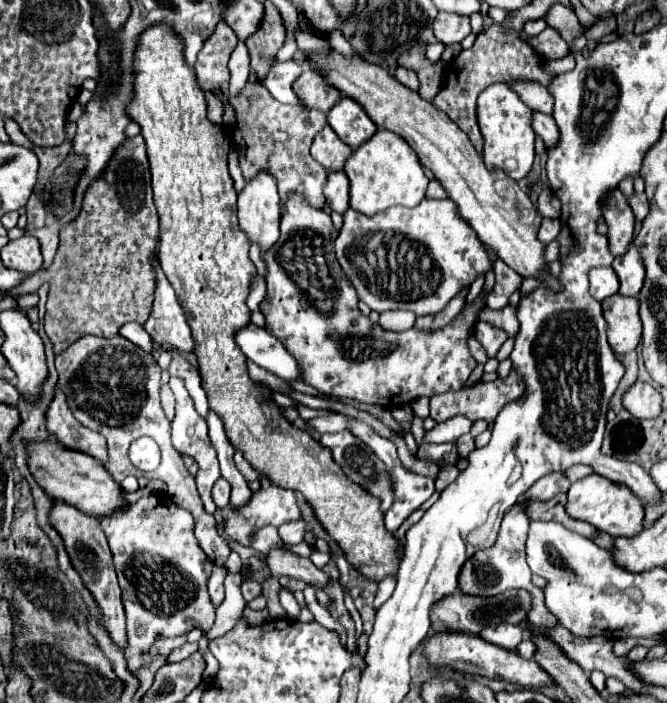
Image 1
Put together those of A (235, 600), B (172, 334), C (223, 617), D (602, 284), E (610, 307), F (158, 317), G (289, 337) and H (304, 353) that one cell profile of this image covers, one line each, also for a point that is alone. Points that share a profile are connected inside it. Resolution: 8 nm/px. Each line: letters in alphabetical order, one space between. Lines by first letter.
A C
B F
D
E
G H

